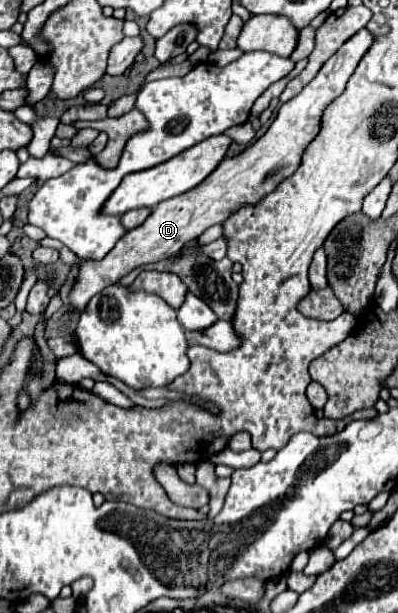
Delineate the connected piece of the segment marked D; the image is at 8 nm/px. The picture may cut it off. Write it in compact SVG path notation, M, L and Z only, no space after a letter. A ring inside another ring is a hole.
M362 28L358 34L354 34L354 38L342 44L342 48L320 68L316 78L308 86L304 86L298 96L280 106L276 120L270 124L268 132L262 138L250 144L244 152L232 158L224 158L218 170L214 170L214 174L210 174L206 182L202 182L202 186L196 186L194 190L188 190L188 194L180 194L178 198L168 198L166 202L158 204L150 218L138 228L130 230L122 240L118 240L104 260L86 260L80 266L78 282L70 294L72 308L84 310L94 294L104 290L106 286L116 284L134 268L178 254L206 228L222 224L222 220L228 220L244 206L258 204L264 196L276 190L278 182L290 178L298 170L306 146L318 136L324 110L346 90L346 82L362 60L362 54L370 48L370 42L370 32Z

